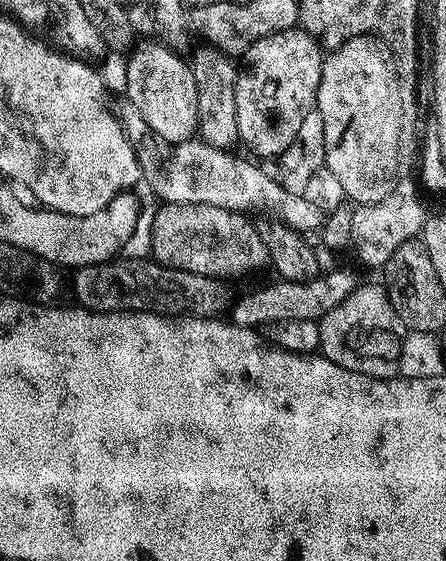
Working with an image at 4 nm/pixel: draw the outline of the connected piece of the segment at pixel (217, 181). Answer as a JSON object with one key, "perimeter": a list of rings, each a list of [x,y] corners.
{"perimeter":[[[118,99],[118,103],[115,103],[115,114],[121,122],[127,141],[131,141],[131,149],[135,149],[144,186],[147,185],[161,199],[160,202],[213,205],[215,208],[242,213],[249,213],[251,209],[266,209],[266,214],[302,233],[324,228],[326,212],[316,208],[304,195],[291,193],[283,188],[274,181],[268,170],[263,171],[255,164],[235,157],[235,153],[230,150],[208,146],[197,137],[187,142],[169,144],[147,125],[147,121],[143,121],[139,109],[135,109],[129,99]]]}

